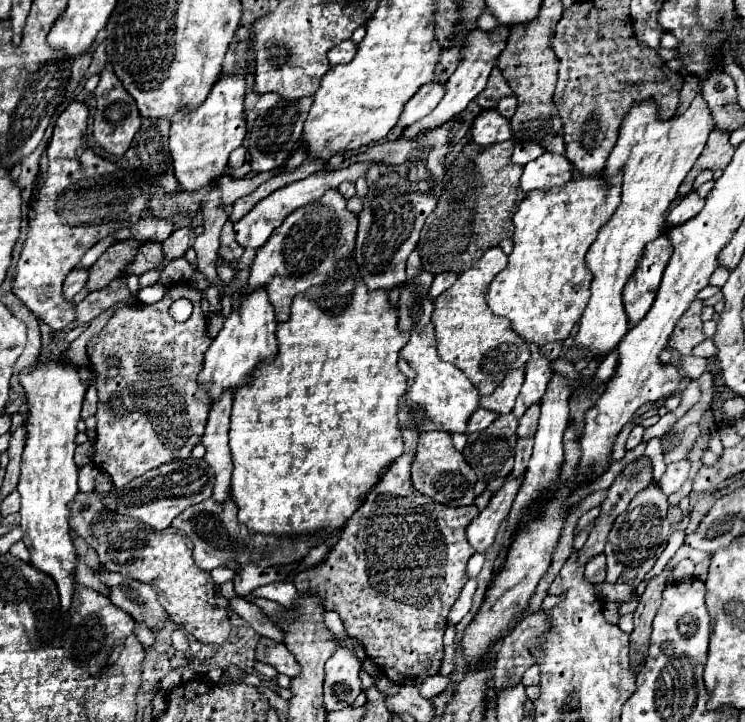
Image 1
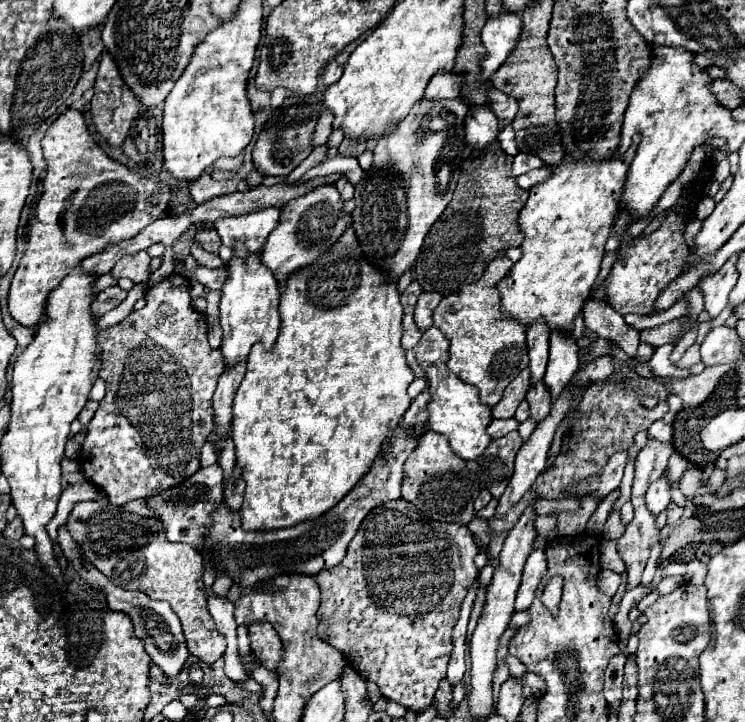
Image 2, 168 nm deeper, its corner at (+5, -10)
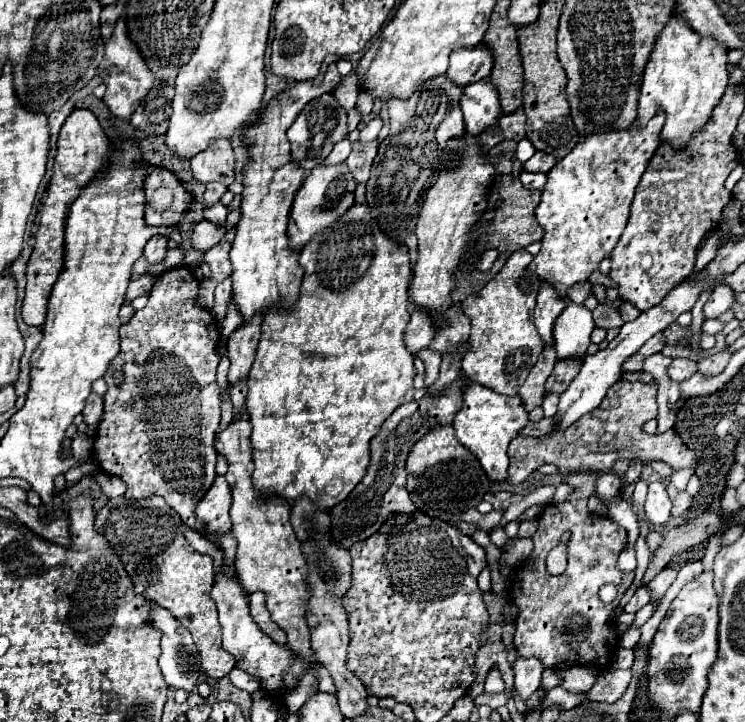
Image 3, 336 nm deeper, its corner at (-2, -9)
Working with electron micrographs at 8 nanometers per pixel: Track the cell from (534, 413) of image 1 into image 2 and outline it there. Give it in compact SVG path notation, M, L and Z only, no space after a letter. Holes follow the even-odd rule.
M536 384L528 390L526 400L530 404L530 418L540 424L548 414L550 414L550 404L548 404L548 392L544 392L542 384Z

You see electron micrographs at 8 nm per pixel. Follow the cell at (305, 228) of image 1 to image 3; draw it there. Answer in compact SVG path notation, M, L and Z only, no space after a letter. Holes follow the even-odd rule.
M337 163L337 165L317 165L303 185L299 187L293 209L289 215L289 239L295 249L301 249L313 235L323 231L327 223L333 223L339 219L353 203L355 203L355 179L347 167L347 163Z

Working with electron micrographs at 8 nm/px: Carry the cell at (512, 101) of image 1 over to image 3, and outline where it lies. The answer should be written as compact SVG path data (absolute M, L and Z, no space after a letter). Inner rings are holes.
M523 139L523 141L517 143L517 159L519 159L521 163L525 163L527 159L531 159L533 153L535 153L535 147L531 145L529 139Z

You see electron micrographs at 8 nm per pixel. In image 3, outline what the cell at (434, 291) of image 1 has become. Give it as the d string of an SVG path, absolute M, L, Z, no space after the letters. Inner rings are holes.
M413 311L411 321L405 329L405 347L411 355L417 355L421 349L427 349L435 337L433 321L425 311Z

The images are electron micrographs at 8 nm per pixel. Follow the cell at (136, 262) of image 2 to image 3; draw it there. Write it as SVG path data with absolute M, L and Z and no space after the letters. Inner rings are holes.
M155 235L147 241L145 245L145 251L143 251L143 257L149 261L149 263L157 263L165 257L167 253L167 243L169 243L169 237L167 235Z

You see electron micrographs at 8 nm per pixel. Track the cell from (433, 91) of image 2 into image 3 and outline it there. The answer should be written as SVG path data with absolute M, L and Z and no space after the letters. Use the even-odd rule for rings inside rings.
M479 43L475 47L461 47L451 53L451 63L447 75L453 83L465 87L479 79L489 77L493 67L493 53L487 51L487 45Z

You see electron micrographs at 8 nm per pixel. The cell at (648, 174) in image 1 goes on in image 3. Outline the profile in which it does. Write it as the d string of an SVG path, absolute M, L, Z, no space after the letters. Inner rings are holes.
M673 13L665 23L663 31L657 35L653 53L643 73L641 97L639 97L639 115L637 125L645 127L649 119L663 109L667 115L661 139L673 147L683 147L703 125L709 121L715 103L723 97L727 87L729 69L727 69L727 47L713 37L703 37L687 21Z

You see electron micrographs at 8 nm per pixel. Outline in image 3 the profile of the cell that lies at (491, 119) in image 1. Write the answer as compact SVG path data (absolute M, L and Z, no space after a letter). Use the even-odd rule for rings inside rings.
M481 79L463 89L461 109L465 115L465 131L479 135L485 127L495 123L501 115L497 89L491 79Z

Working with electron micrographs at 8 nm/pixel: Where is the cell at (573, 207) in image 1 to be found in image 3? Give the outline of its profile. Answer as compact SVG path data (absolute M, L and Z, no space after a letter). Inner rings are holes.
M657 111L655 117L645 127L629 127L621 131L607 131L589 135L575 145L571 155L565 155L557 161L557 165L547 173L547 183L543 187L541 203L535 209L535 217L539 225L545 229L541 239L541 251L531 263L531 271L535 271L541 281L551 283L561 297L567 295L567 289L575 283L587 281L589 273L599 267L599 263L613 251L617 245L627 219L629 207L635 195L635 187L641 181L641 175L647 169L647 163L655 155L657 147L661 145L659 133L663 129L663 111Z

